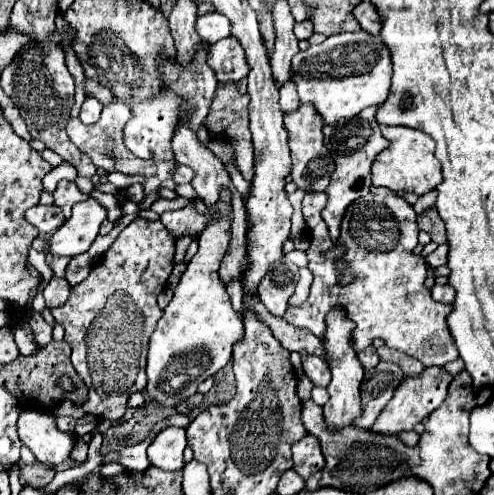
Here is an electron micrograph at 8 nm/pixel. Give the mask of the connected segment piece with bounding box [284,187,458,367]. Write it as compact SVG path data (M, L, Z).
M372 187L366 197L358 199L348 207L338 241L348 249L342 259L348 261L348 271L354 271L356 281L344 287L336 283L338 275L344 271L336 269L336 261L322 257L322 251L334 247L320 217L324 205L324 193L308 193L302 201L302 213L310 233L308 239L312 243L312 247L306 251L310 259L308 269L312 271L314 281L310 285L308 299L300 307L290 307L284 313L284 319L296 327L308 329L316 337L324 337L324 317L328 315L328 309L332 309L332 305L342 305L348 313L348 319L356 323L356 351L362 351L364 347L372 345L374 339L384 339L388 347L416 357L426 367L444 367L446 363L458 359L456 343L452 341L446 323L452 305L434 301L430 289L426 289L424 281L420 281L422 271L426 271L426 263L422 257L412 253L412 249L418 245L416 211L412 209L412 205L390 189Z

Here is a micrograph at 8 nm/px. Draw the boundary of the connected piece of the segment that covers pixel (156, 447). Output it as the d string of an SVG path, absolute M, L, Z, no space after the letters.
M168 427L158 433L154 443L148 447L148 461L164 471L176 471L184 467L184 449L188 445L186 429Z

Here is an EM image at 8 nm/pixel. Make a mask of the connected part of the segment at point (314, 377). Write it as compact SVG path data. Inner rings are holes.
M306 355L302 367L304 367L304 373L308 375L308 379L314 385L320 385L320 387L328 385L328 381L330 381L330 369L324 363L324 359L320 359L316 355Z

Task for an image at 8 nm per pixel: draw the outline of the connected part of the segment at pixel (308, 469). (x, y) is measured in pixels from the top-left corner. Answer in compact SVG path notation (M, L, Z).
M314 435L302 437L292 445L292 459L294 459L294 471L302 479L308 479L312 473L322 471L324 457L320 451L320 441L316 441Z

